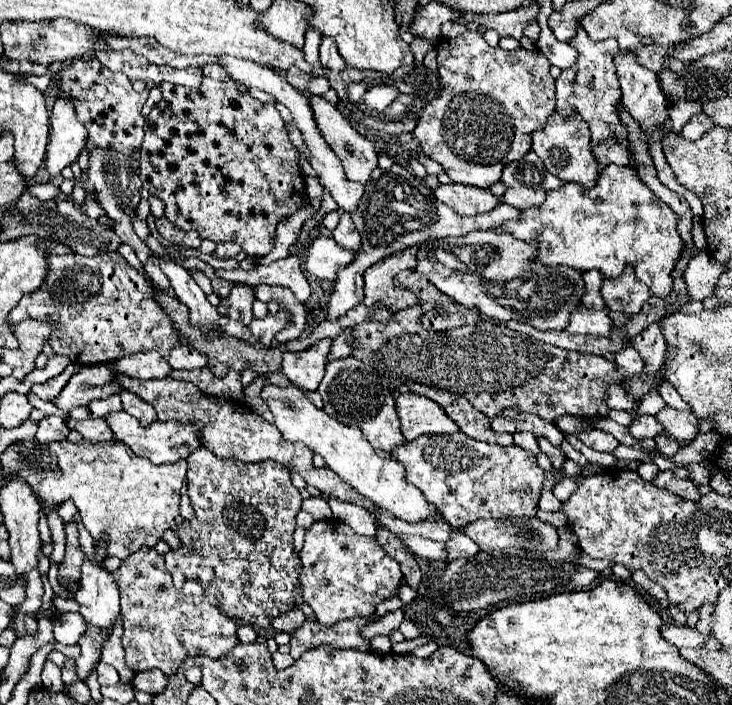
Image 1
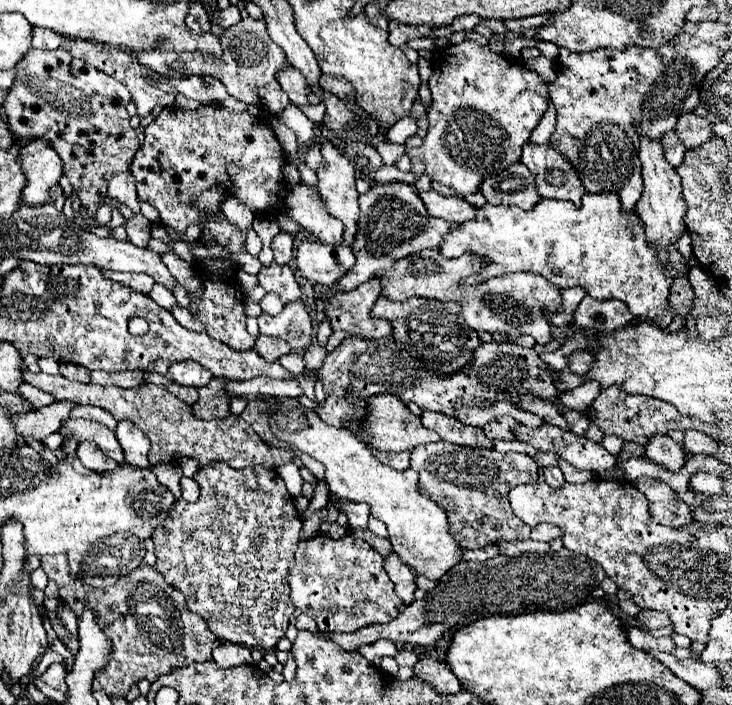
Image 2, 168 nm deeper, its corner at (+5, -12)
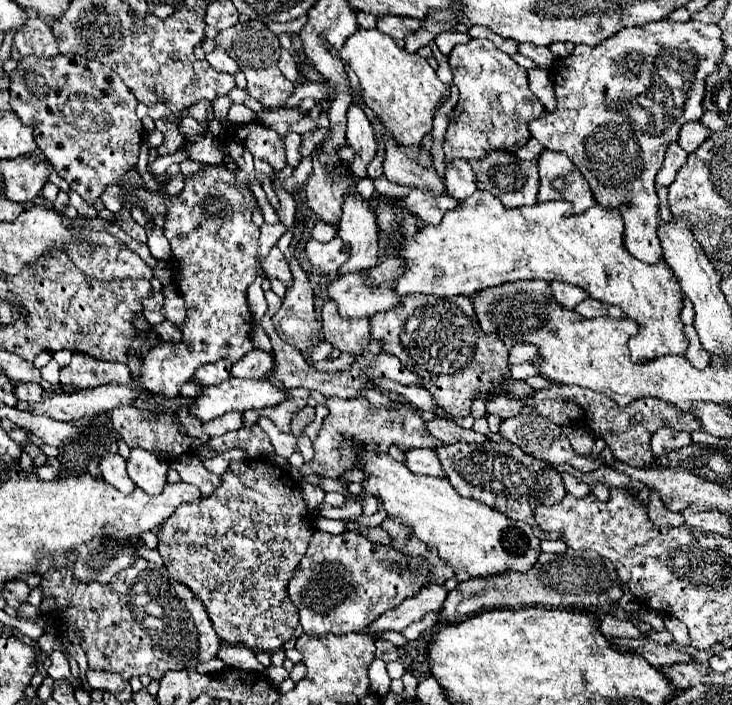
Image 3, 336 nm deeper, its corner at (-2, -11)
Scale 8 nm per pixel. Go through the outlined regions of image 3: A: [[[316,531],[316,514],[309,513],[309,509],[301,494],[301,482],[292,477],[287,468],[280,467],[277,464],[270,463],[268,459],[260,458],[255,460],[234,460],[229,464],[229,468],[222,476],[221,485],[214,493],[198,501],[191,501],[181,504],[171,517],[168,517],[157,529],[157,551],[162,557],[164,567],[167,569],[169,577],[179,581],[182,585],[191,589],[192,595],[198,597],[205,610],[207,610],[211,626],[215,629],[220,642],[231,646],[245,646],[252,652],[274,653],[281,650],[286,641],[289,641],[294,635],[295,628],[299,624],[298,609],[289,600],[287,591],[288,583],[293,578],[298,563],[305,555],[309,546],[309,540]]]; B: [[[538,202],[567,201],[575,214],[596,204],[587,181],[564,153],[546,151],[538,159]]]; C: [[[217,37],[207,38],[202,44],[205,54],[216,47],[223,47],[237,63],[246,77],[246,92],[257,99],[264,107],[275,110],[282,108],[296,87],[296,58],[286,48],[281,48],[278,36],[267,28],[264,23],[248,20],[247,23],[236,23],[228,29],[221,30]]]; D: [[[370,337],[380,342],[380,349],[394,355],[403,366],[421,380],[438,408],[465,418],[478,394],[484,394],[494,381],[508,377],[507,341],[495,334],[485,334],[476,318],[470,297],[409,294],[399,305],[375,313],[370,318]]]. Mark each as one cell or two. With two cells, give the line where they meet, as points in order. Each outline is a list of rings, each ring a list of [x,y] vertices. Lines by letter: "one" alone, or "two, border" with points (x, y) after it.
A: one
B: one
C: two, border (282, 48), (279, 52), (278, 68), (295, 84)
D: one

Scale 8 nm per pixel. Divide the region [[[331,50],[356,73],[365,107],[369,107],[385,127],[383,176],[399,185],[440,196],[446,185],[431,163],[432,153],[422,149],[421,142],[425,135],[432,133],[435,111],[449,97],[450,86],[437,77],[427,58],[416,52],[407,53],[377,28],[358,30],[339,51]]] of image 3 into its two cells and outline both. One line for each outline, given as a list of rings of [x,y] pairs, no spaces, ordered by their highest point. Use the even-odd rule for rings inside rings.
[[[377,28],[358,30],[353,33],[339,51],[331,49],[333,55],[341,58],[344,63],[352,69],[359,83],[361,84],[362,97],[365,107],[369,107],[376,117],[381,119],[384,129],[393,136],[393,141],[397,145],[423,148],[422,141],[425,135],[431,132],[433,118],[437,107],[441,106],[443,101],[449,97],[449,85],[445,85],[435,73],[435,69],[429,65],[427,58],[415,53],[407,53],[400,48],[395,40],[378,31]]]
[[[384,131],[383,176],[391,182],[412,189],[420,189],[431,196],[440,196],[445,191],[443,179],[437,175],[431,152],[418,147],[397,145],[389,131]]]

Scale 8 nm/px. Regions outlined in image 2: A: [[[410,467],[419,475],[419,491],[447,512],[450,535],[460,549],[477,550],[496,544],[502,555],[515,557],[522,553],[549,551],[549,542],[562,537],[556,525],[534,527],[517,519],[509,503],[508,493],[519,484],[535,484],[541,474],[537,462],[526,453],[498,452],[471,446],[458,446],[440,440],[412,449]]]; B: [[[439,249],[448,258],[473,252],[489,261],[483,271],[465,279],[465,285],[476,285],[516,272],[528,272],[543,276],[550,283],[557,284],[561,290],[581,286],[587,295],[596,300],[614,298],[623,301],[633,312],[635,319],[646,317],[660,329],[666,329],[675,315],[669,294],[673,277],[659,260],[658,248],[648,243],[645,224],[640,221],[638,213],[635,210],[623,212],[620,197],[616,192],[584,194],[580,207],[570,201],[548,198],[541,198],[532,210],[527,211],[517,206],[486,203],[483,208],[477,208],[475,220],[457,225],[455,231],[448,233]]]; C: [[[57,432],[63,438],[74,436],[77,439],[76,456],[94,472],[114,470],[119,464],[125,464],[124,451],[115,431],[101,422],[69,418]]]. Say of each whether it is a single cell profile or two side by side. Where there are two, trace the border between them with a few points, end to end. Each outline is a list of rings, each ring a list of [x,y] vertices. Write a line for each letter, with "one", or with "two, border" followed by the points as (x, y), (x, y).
A: two, border (548, 543), (546, 541), (523, 539), (500, 542), (497, 545)
B: one
C: two, border (78, 443), (85, 440), (93, 442), (118, 464)

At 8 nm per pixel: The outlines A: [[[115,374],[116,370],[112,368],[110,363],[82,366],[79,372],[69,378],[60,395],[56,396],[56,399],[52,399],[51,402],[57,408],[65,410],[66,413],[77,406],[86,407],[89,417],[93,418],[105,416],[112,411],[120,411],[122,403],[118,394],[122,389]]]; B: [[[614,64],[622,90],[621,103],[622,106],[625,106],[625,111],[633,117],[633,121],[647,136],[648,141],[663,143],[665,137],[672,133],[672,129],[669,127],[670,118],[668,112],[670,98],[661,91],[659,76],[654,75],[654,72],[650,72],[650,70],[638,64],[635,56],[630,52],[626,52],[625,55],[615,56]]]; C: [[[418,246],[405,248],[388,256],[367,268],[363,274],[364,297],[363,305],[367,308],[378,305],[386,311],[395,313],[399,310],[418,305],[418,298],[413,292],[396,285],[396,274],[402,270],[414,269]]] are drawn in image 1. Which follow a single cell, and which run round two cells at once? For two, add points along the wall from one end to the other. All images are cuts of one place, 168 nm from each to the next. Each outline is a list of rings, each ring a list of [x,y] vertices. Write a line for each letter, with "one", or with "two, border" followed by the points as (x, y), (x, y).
A: two, border (117, 394), (112, 393), (104, 398), (92, 399), (85, 406)
B: one
C: one

